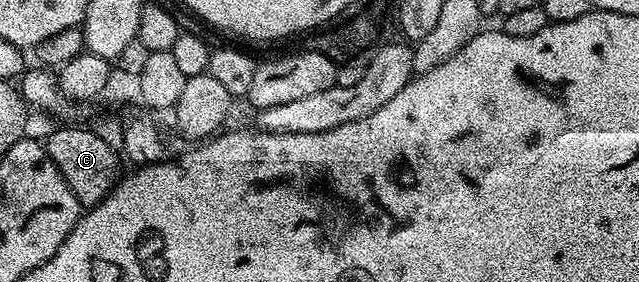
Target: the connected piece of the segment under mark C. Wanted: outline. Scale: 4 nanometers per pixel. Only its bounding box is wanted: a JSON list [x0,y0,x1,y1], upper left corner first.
[44,128,118,207]

